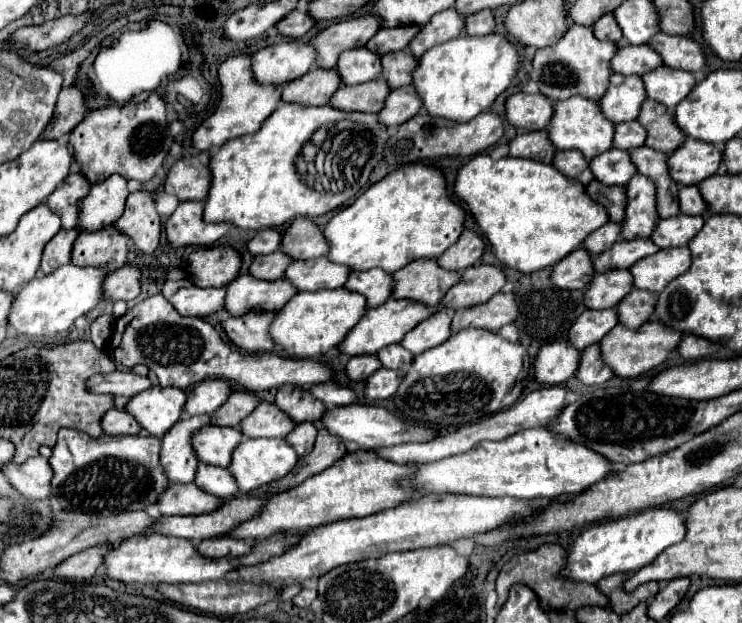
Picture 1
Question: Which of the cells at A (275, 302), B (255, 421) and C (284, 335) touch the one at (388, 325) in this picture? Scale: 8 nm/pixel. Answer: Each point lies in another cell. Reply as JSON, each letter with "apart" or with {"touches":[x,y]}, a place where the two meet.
{"A":"apart","B":"apart","C":{"touches":[353,327]}}

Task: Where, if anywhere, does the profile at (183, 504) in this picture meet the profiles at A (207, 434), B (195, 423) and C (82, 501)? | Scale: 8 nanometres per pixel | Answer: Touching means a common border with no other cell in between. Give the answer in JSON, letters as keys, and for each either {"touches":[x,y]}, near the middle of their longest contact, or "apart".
{"A":"apart","B":{"touches":[182,483]},"C":{"touches":[162,493]}}

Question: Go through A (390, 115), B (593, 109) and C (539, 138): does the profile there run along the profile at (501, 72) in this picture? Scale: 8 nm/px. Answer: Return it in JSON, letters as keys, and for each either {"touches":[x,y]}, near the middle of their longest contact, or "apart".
{"A":{"touches":[419,94]},"B":"apart","C":"apart"}

